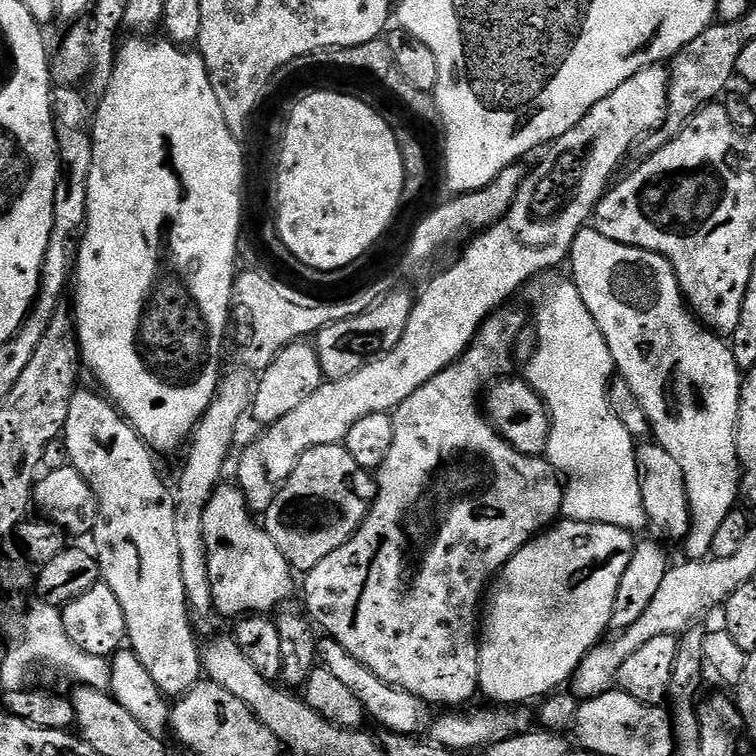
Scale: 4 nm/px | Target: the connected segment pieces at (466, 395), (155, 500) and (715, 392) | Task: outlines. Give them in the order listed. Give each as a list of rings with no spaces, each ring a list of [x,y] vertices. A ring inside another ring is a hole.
[[[508,306],[497,308],[484,321],[476,339],[459,360],[454,361],[450,367],[439,372],[434,378],[430,378],[430,382],[414,390],[414,394],[410,394],[410,398],[406,398],[406,402],[399,404],[395,412],[391,413],[394,422],[394,443],[390,446],[390,454],[386,454],[384,465],[375,473],[375,499],[368,509],[368,517],[341,548],[334,550],[334,554],[326,554],[326,558],[322,558],[322,562],[318,562],[318,566],[314,566],[314,570],[310,570],[303,577],[304,602],[302,601],[302,604],[307,615],[317,625],[320,623],[328,631],[325,633],[331,639],[346,646],[346,650],[350,650],[350,654],[354,654],[358,662],[362,662],[371,672],[378,674],[382,682],[422,698],[429,706],[437,706],[436,704],[464,706],[460,704],[466,703],[472,695],[477,695],[480,687],[480,646],[476,607],[479,604],[481,607],[482,597],[490,581],[504,567],[507,560],[533,536],[549,527],[561,515],[564,507],[564,484],[547,459],[522,454],[510,447],[505,440],[499,439],[495,426],[482,411],[482,393],[485,391],[486,382],[495,381],[507,373],[504,371],[512,364],[512,351],[516,348],[520,327],[524,324],[523,318],[518,313],[511,312],[510,309],[511,307]]]
[[[76,391],[74,398],[70,402],[70,414],[66,414],[66,426],[62,433],[62,443],[66,451],[68,451],[68,464],[76,468],[78,474],[82,474],[82,478],[86,478],[90,490],[96,496],[96,525],[90,537],[90,548],[100,567],[101,581],[108,584],[110,590],[114,590],[114,595],[117,596],[118,603],[122,605],[122,614],[126,618],[126,630],[128,631],[127,647],[136,655],[138,662],[142,662],[142,666],[146,666],[146,671],[150,673],[150,678],[154,678],[154,686],[158,686],[158,690],[164,693],[165,697],[179,698],[187,694],[202,679],[202,648],[200,644],[196,645],[196,634],[192,630],[194,617],[188,607],[186,586],[182,586],[182,558],[178,558],[178,537],[174,531],[176,497],[173,489],[169,485],[168,488],[164,485],[164,480],[160,477],[159,470],[156,469],[155,458],[157,459],[157,457],[154,455],[153,449],[149,448],[148,443],[137,434],[132,428],[132,423],[116,409],[116,405],[107,396],[101,394],[99,391],[96,392]]]
[[[585,226],[572,243],[571,264],[571,283],[575,284],[578,294],[582,294],[582,302],[586,302],[586,310],[590,310],[594,322],[598,322],[598,330],[602,330],[602,338],[606,338],[606,346],[610,346],[610,354],[612,355],[615,371],[628,383],[630,390],[638,398],[638,402],[648,419],[650,432],[654,437],[655,443],[662,445],[666,450],[666,454],[670,454],[670,458],[674,458],[674,462],[678,462],[678,466],[686,478],[686,494],[688,495],[688,505],[690,506],[690,518],[692,521],[688,527],[688,534],[682,541],[682,547],[684,547],[685,557],[688,560],[703,560],[711,553],[714,546],[714,534],[718,532],[718,526],[722,526],[724,519],[733,512],[738,504],[740,494],[740,463],[736,461],[736,423],[738,422],[738,402],[740,401],[742,370],[736,365],[736,359],[731,347],[721,337],[717,336],[715,332],[708,331],[686,307],[685,298],[680,292],[680,283],[674,274],[672,264],[666,257],[650,250],[642,250],[634,246],[619,244],[603,236],[596,227]]]

